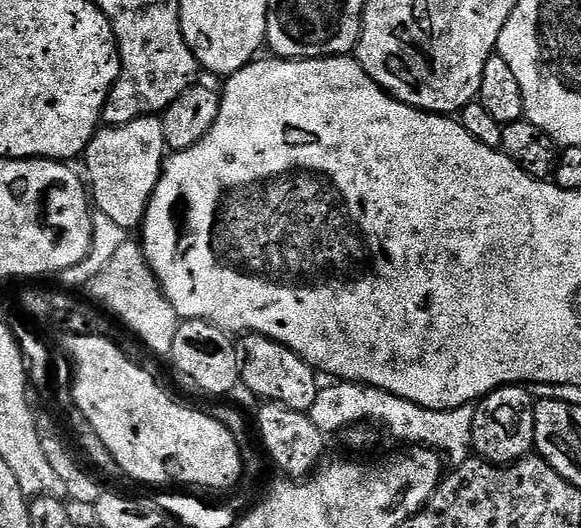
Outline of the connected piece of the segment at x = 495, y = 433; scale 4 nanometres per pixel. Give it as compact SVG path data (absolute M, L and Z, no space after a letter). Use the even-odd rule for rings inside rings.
M522 385L497 387L474 407L473 454L488 463L509 465L531 454L534 447L534 404L536 400Z

